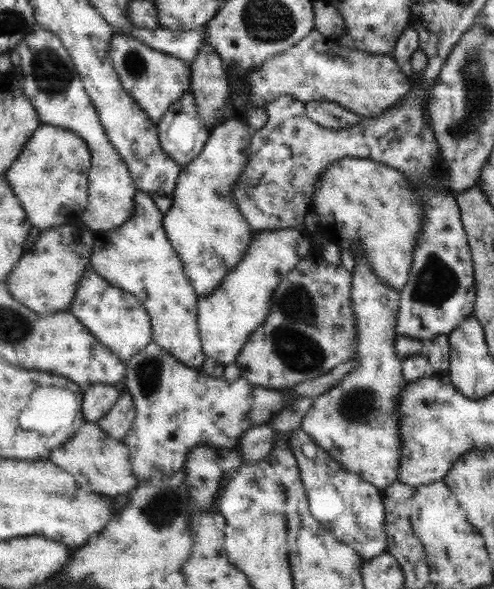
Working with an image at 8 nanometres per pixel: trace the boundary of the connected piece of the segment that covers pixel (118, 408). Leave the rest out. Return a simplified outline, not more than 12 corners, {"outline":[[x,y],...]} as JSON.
{"outline":[[129,393],[119,397],[96,425],[123,440],[136,415]]}

